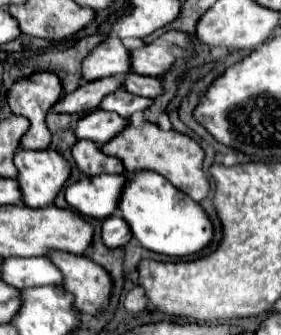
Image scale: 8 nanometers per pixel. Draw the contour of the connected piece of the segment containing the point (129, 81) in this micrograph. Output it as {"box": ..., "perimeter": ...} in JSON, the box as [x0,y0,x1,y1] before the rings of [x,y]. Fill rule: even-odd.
{"box":[122,73,162,97],"perimeter":[[[126,73],[122,75],[122,89],[130,91],[132,95],[142,95],[142,97],[158,97],[162,93],[162,85],[158,77],[146,77],[146,75],[136,75],[136,73]]]}

